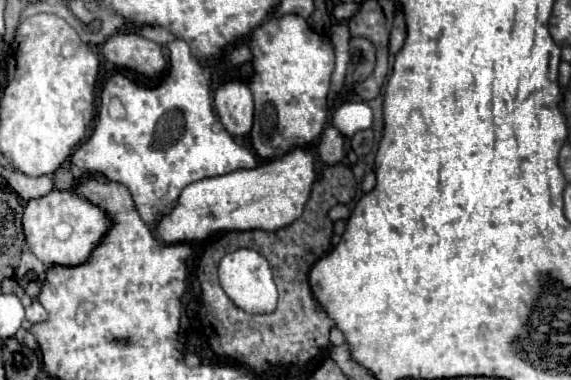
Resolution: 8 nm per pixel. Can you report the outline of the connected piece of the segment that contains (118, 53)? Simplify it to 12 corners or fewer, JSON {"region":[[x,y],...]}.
{"region":[[135,32],[101,46],[111,64],[155,76],[165,68],[161,46]]}

